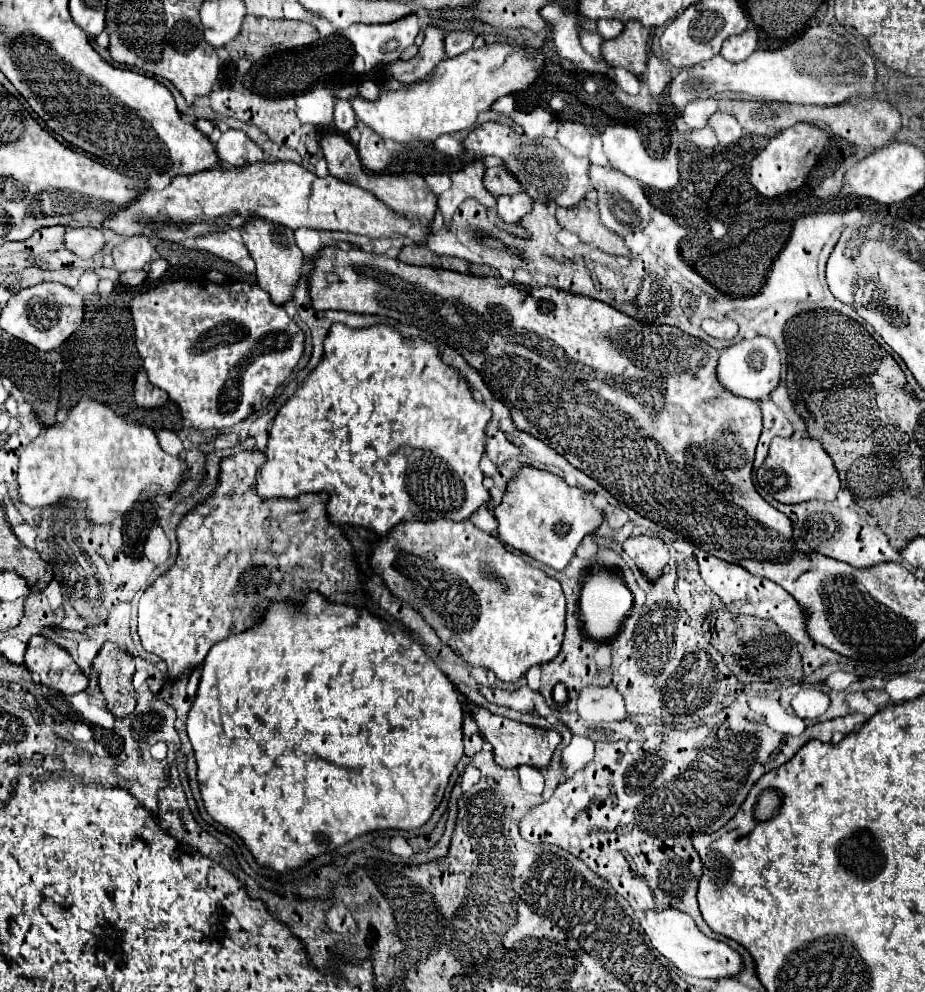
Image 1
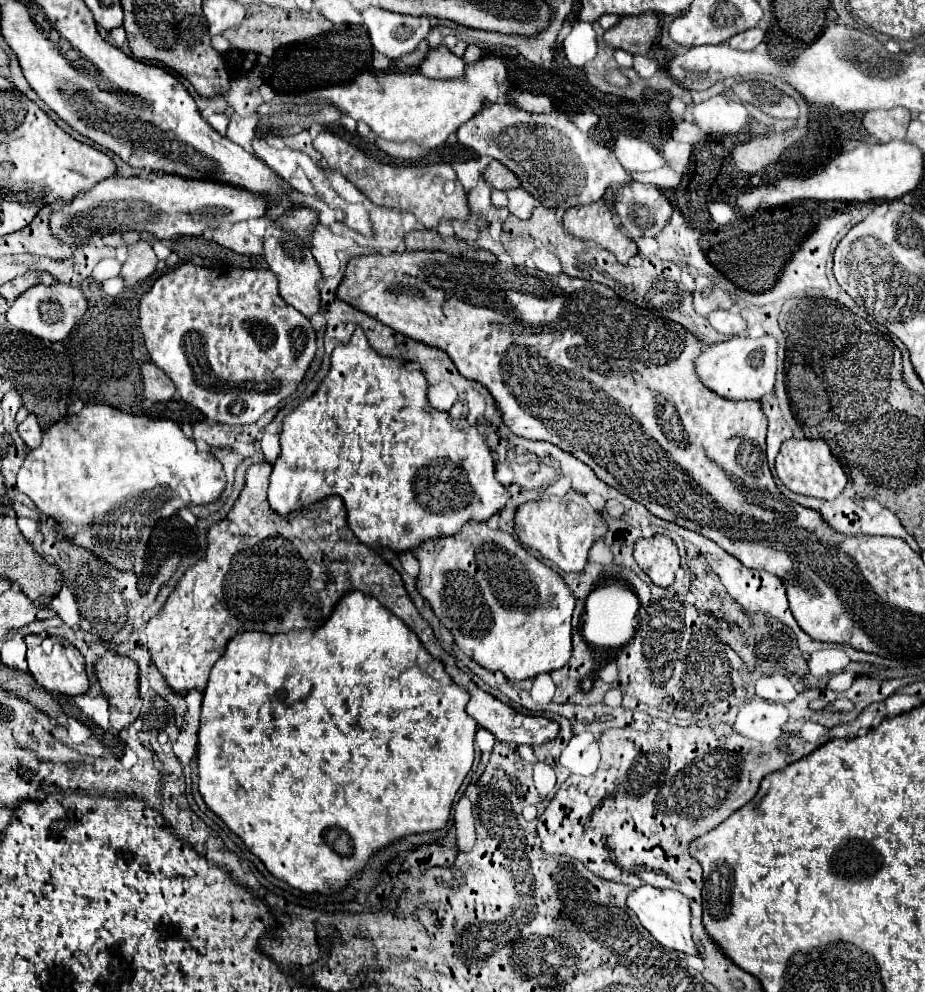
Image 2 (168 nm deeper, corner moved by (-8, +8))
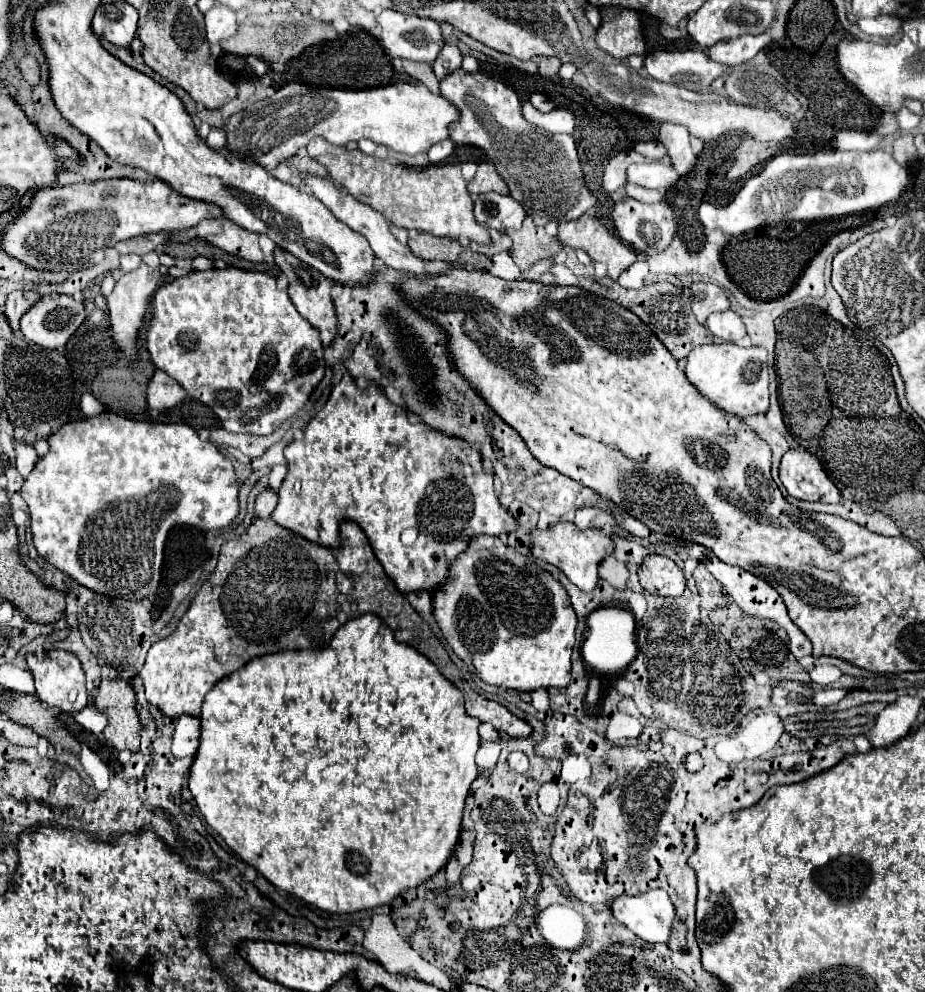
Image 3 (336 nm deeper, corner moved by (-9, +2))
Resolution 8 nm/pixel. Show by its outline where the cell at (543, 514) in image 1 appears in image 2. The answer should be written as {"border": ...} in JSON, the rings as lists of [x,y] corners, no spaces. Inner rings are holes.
{"border":[[[568,492],[562,500],[526,502],[516,512],[516,534],[526,548],[538,550],[544,558],[552,560],[564,572],[584,572],[588,550],[608,532],[604,518],[588,504],[578,492]]]}

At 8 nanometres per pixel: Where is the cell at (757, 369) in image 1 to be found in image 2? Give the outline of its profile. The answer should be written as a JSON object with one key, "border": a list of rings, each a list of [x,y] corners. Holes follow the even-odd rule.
{"border":[[[730,338],[720,344],[706,346],[696,358],[696,374],[706,388],[728,400],[760,400],[774,390],[776,380],[776,340],[762,338]]]}

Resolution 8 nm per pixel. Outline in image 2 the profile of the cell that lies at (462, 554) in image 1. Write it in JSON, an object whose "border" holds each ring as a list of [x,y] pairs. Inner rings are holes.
{"border":[[[468,522],[464,524],[462,532],[458,534],[452,534],[452,536],[442,536],[442,538],[436,538],[436,540],[428,540],[424,542],[416,552],[414,556],[418,558],[420,562],[420,576],[418,576],[418,582],[416,582],[416,588],[418,592],[422,594],[424,600],[430,602],[434,614],[438,616],[438,620],[452,632],[454,636],[454,642],[458,644],[458,648],[468,656],[472,658],[474,662],[478,662],[482,668],[490,670],[490,672],[502,672],[508,680],[526,680],[526,678],[536,678],[538,674],[544,674],[544,672],[554,672],[558,668],[562,668],[570,656],[572,656],[572,628],[570,628],[570,618],[572,618],[572,610],[574,610],[574,596],[570,592],[570,588],[564,584],[562,576],[548,568],[546,564],[542,564],[540,560],[536,560],[516,538],[512,538],[508,532],[502,532],[502,530],[490,530],[486,522]]]}

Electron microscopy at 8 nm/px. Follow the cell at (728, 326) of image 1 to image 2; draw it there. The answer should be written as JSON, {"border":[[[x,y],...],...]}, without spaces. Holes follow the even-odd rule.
{"border":[[[714,310],[708,320],[720,334],[726,336],[736,336],[746,328],[744,318],[736,310]]]}

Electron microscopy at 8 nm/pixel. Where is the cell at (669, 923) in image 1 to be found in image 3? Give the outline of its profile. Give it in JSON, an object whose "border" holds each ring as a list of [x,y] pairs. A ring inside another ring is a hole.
{"border":[[[655,888],[637,896],[619,896],[611,904],[617,922],[649,944],[667,944],[677,918],[675,906],[665,890]]]}

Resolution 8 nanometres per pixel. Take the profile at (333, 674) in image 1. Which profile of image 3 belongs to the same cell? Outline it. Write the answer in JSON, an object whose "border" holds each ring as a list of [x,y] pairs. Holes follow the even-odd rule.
{"border":[[[363,614],[341,626],[325,648],[285,650],[251,658],[213,686],[201,710],[201,744],[191,766],[189,790],[207,824],[235,854],[239,854],[249,866],[257,868],[257,872],[261,872],[273,886],[333,914],[359,912],[389,904],[393,898],[419,886],[447,864],[461,834],[461,818],[469,786],[479,774],[475,764],[479,724],[481,722],[467,716],[461,692],[439,674],[437,666],[409,644],[397,642],[393,630],[377,614]]]}

